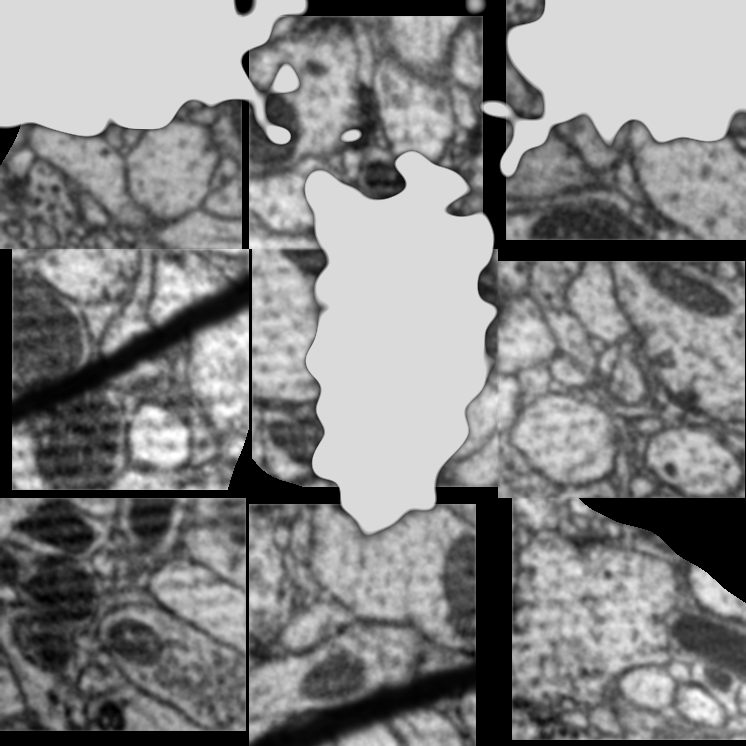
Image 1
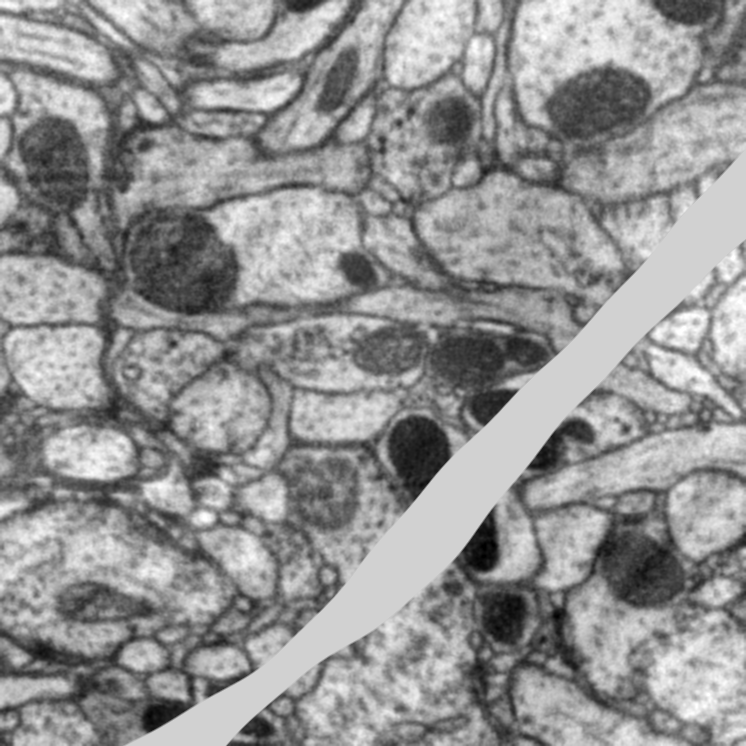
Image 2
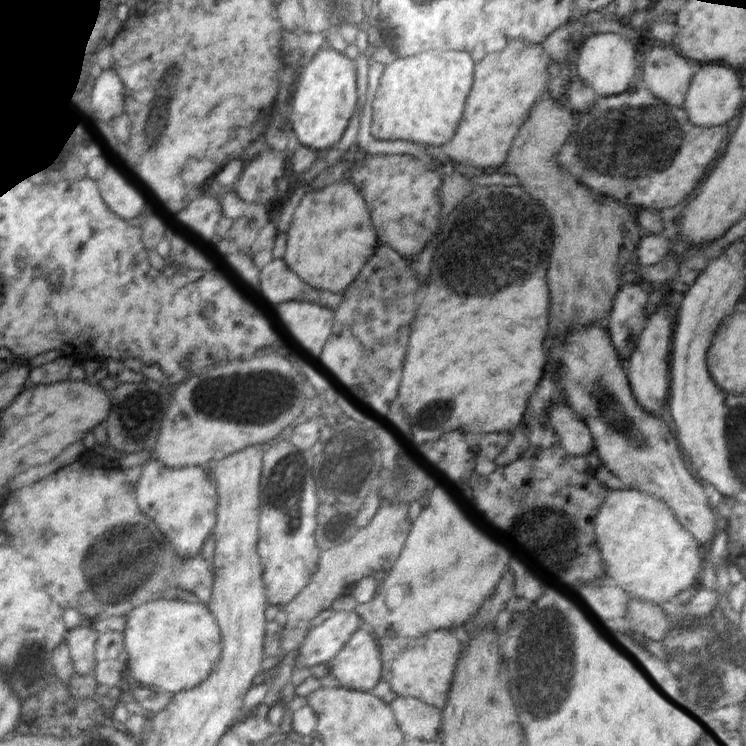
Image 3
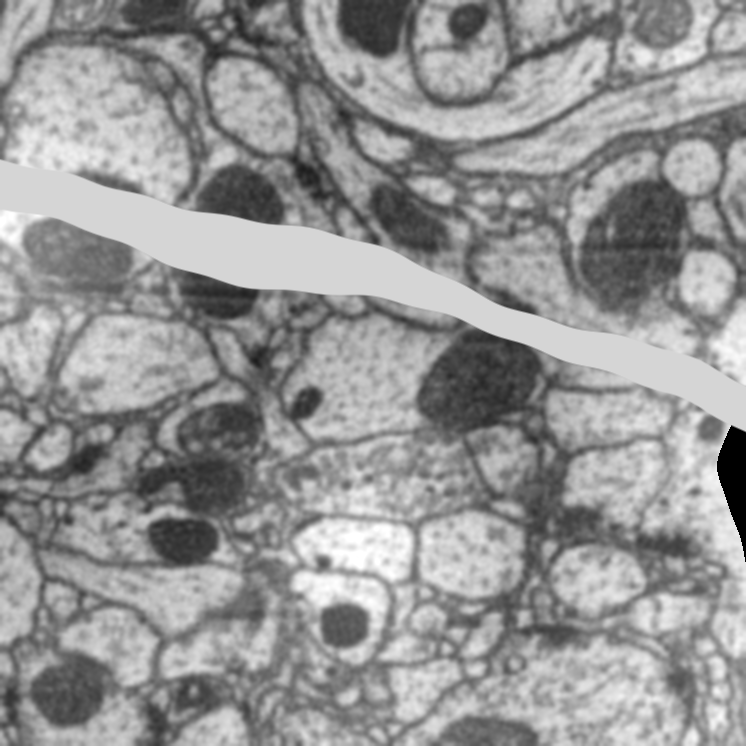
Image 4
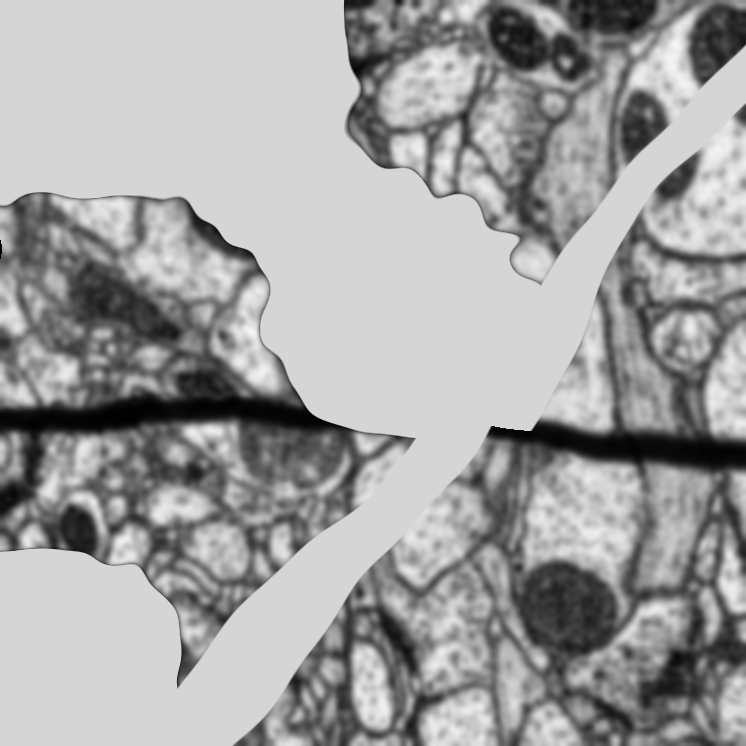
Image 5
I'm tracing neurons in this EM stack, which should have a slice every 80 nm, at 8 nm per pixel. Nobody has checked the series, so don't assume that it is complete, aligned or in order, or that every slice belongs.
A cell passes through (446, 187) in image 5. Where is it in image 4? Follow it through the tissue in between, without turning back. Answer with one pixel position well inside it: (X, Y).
(7, 436)

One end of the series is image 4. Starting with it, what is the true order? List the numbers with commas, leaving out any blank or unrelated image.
4, 1, 3, 2, 5

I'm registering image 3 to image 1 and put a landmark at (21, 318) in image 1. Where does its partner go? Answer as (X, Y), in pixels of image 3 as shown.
(477, 257)

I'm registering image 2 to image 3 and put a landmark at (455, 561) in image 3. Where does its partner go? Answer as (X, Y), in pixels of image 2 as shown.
(535, 233)

